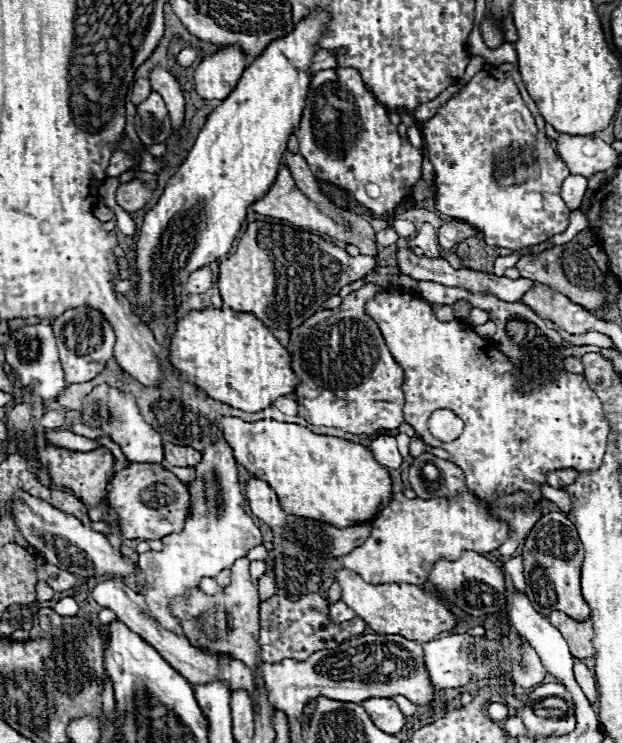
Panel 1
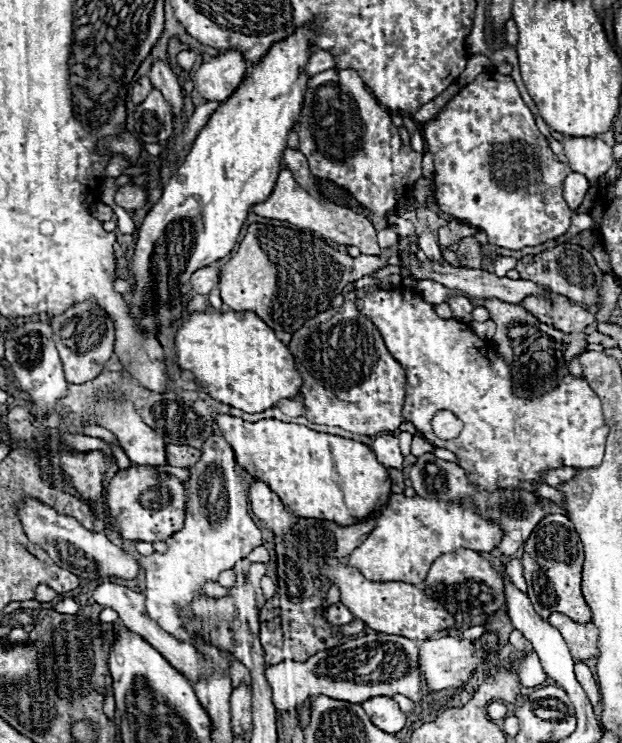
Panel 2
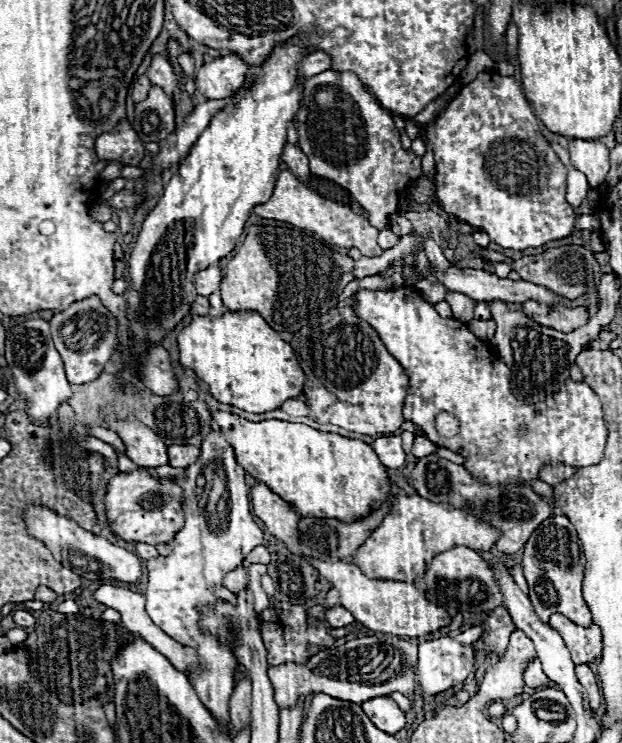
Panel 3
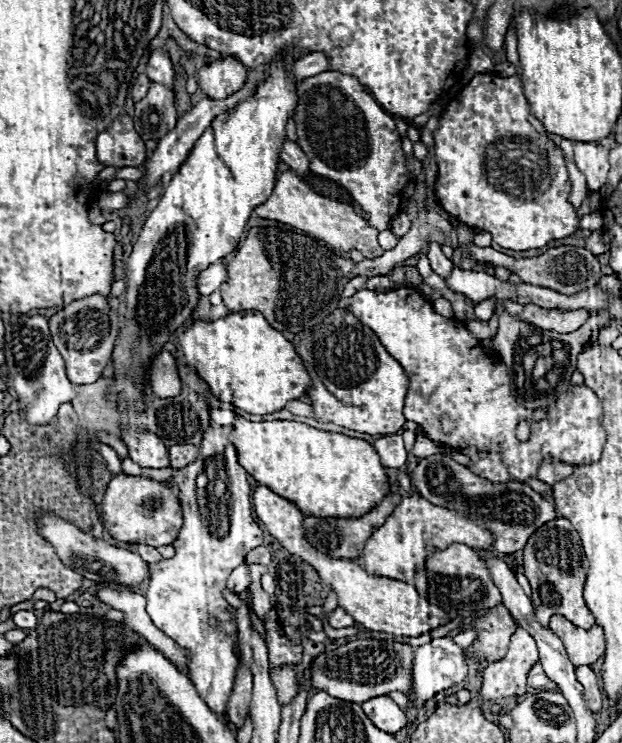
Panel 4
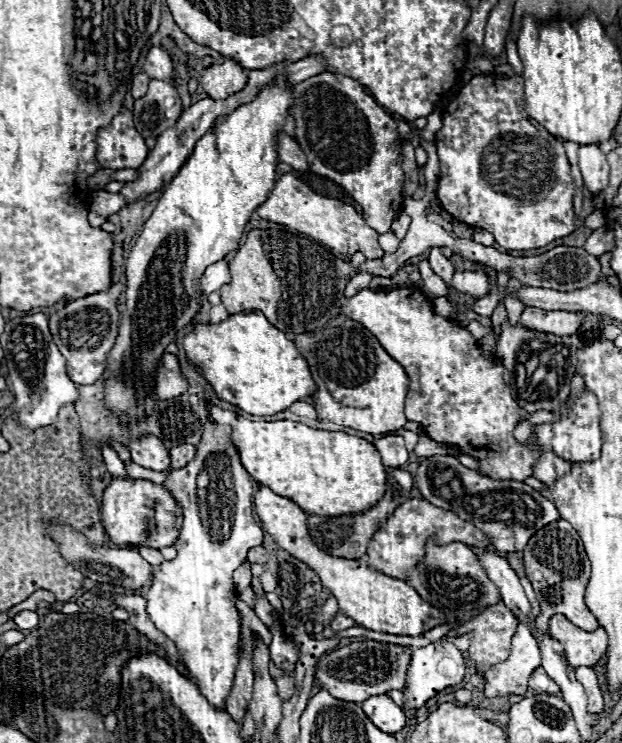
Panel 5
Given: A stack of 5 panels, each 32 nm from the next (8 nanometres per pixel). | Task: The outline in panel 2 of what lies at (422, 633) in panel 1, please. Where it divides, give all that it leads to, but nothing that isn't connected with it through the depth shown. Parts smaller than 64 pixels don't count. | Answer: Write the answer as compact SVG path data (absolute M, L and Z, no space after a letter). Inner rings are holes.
M318 564L320 572L340 588L340 602L362 620L368 628L382 634L396 634L410 640L428 640L432 634L446 630L454 624L454 616L442 604L430 600L422 590L406 582L372 582L366 580L356 568L346 564Z

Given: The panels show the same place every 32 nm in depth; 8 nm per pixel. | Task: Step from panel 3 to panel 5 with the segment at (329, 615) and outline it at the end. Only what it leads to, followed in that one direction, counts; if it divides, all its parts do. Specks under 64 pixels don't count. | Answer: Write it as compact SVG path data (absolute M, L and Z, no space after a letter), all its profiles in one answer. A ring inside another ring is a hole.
M338 612L338 616L332 620L332 630L334 632L342 632L342 630L348 630L348 628L352 628L352 626L356 626L356 622L352 620L352 618L348 618L348 616L344 616L342 612Z

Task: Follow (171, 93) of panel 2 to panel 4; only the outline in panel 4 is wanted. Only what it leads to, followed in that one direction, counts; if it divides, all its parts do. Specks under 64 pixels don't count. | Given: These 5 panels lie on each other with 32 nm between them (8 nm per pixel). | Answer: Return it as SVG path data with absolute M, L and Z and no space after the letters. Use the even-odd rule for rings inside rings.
M152 50L146 64L146 74L150 80L160 80L162 84L168 84L168 88L174 88L174 70L168 54L160 50Z

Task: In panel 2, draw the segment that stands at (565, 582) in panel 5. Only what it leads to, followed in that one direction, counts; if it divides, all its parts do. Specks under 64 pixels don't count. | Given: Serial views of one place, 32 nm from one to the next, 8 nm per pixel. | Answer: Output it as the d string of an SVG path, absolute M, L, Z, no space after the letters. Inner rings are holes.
M550 514L534 528L532 536L524 544L522 564L524 564L524 578L528 582L528 598L532 600L534 610L544 620L548 620L552 612L562 612L578 624L590 622L592 614L580 592L584 550L574 530L574 524L564 514Z

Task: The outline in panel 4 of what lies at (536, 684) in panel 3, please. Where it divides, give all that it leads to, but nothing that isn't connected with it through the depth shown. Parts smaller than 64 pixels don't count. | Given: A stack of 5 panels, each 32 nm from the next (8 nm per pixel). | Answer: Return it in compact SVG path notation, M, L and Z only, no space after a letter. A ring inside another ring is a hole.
M536 664L530 674L528 674L528 686L538 690L538 692L544 692L544 690L558 690L558 686L544 674L544 670L540 668L540 664Z

